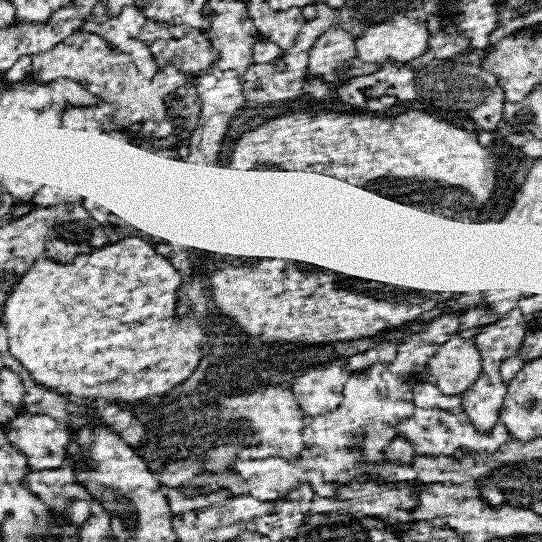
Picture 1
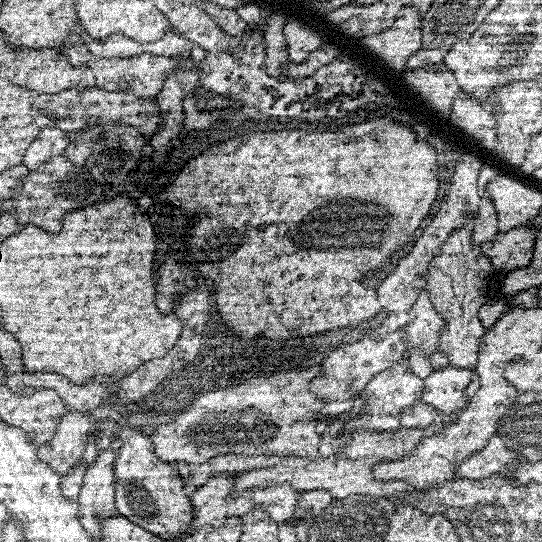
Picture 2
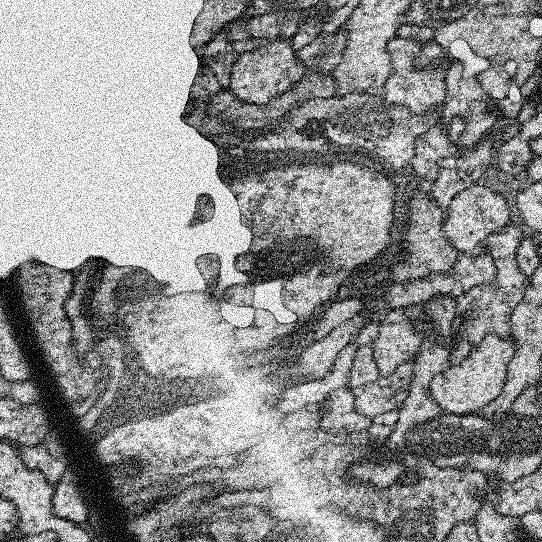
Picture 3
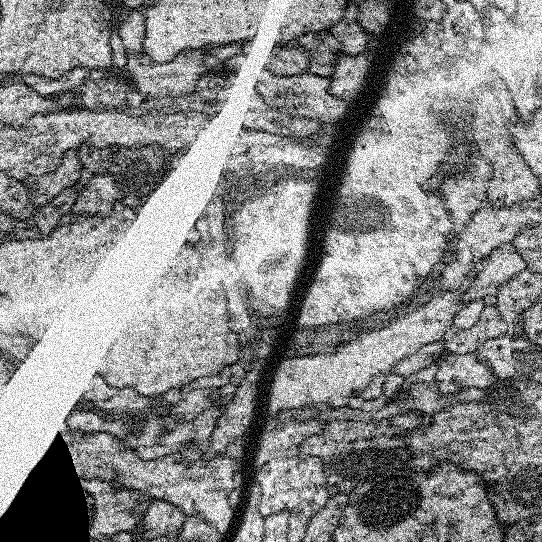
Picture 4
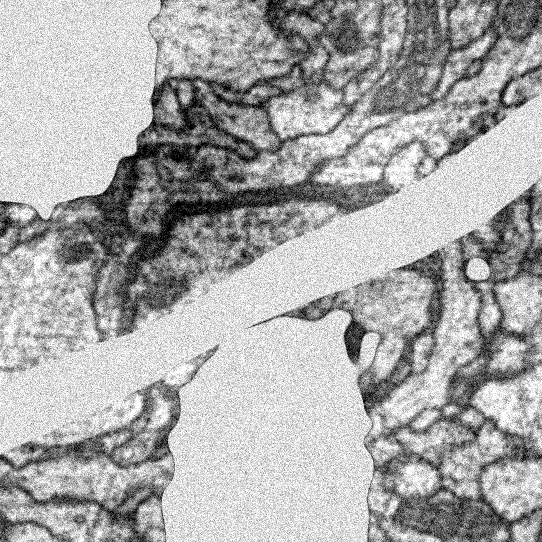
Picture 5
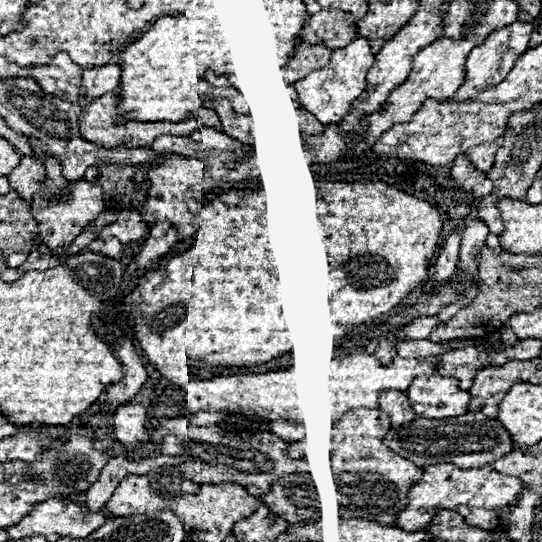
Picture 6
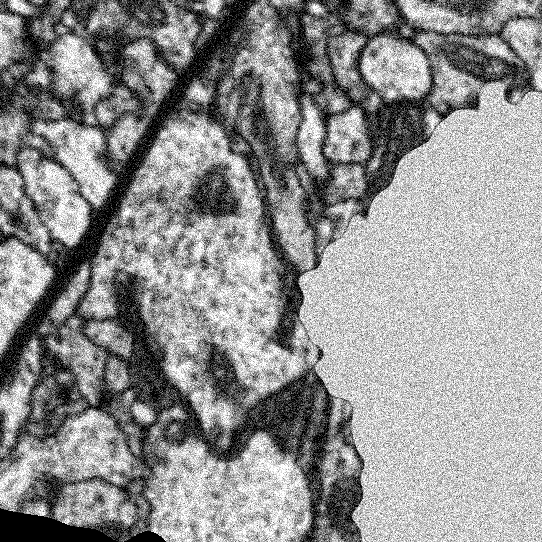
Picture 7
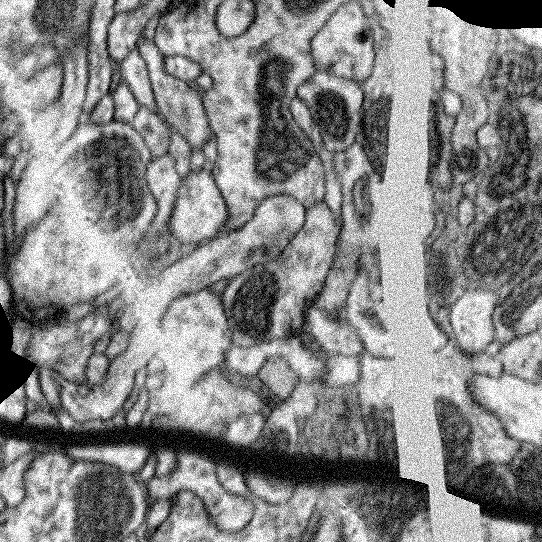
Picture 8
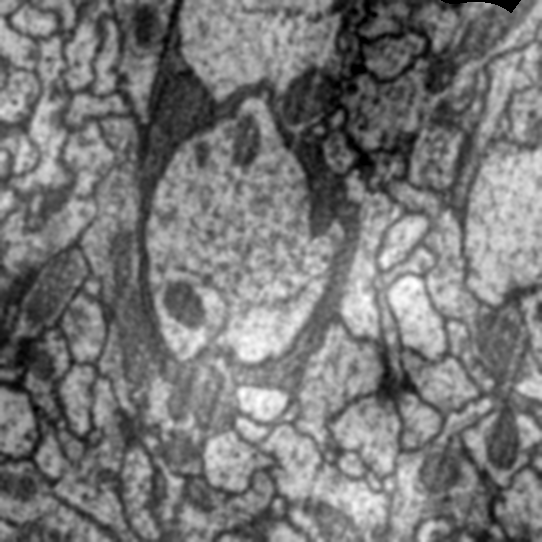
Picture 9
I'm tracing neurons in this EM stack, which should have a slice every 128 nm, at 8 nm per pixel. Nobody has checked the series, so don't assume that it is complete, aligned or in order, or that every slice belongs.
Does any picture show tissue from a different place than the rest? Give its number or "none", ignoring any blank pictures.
8

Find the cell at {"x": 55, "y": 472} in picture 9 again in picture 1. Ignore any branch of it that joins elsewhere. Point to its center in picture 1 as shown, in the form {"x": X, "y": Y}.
{"x": 437, "y": 431}

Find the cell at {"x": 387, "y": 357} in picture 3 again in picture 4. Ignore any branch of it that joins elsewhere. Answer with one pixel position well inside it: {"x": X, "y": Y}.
{"x": 499, "y": 268}

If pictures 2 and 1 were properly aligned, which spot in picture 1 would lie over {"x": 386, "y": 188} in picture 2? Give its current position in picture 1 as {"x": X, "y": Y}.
{"x": 436, "y": 177}

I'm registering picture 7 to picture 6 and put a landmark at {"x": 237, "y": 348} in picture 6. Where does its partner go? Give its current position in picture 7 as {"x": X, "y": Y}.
{"x": 261, "y": 292}

